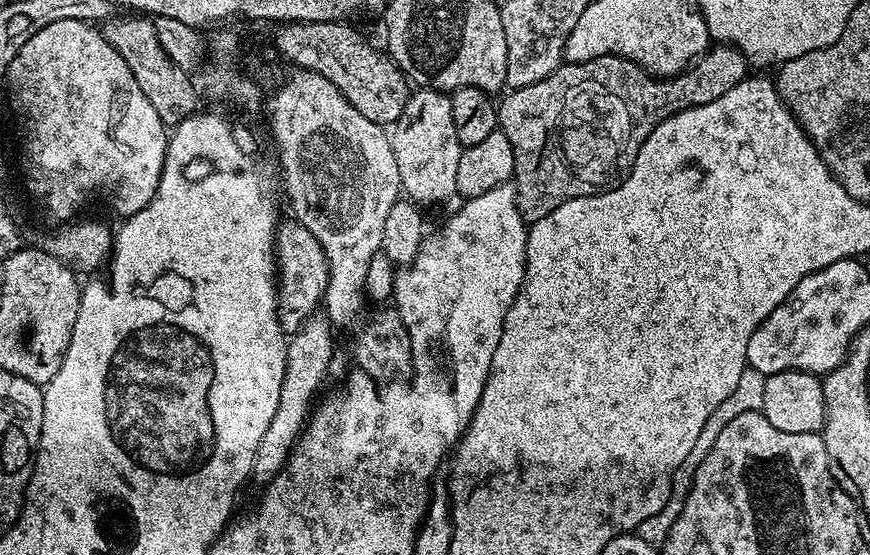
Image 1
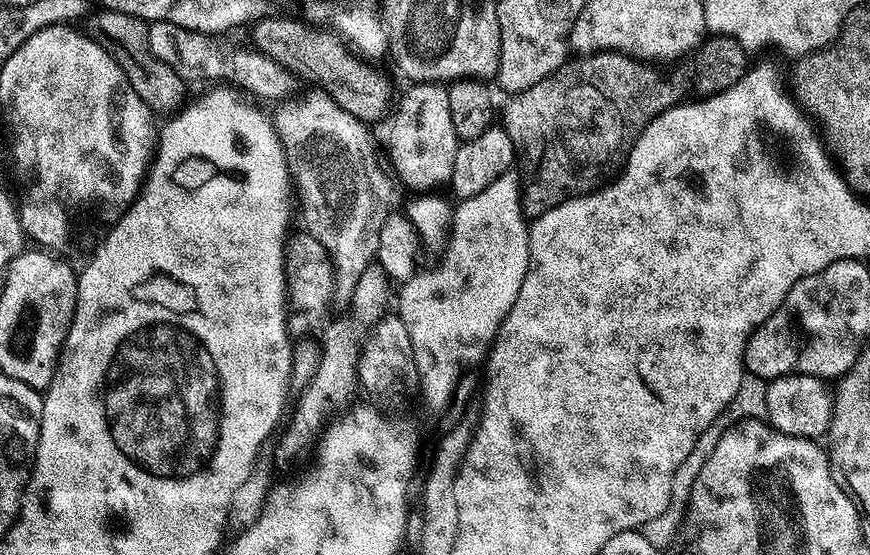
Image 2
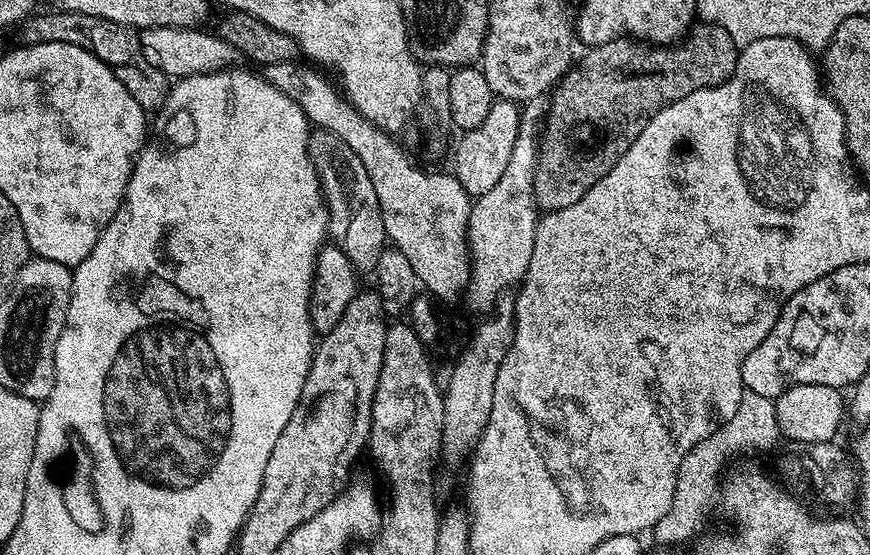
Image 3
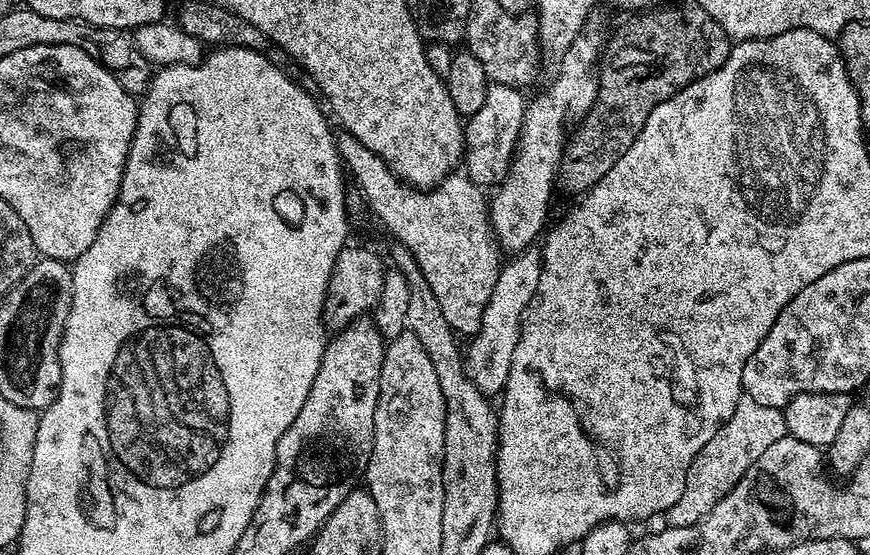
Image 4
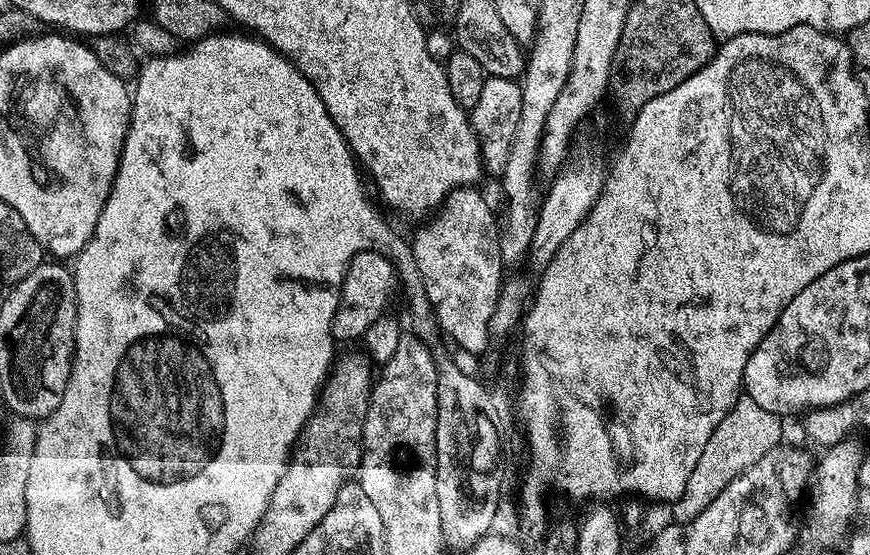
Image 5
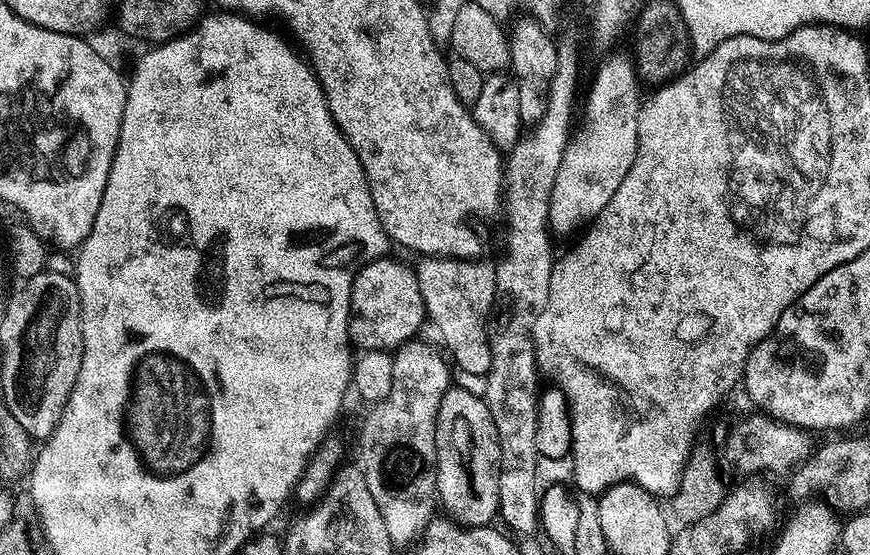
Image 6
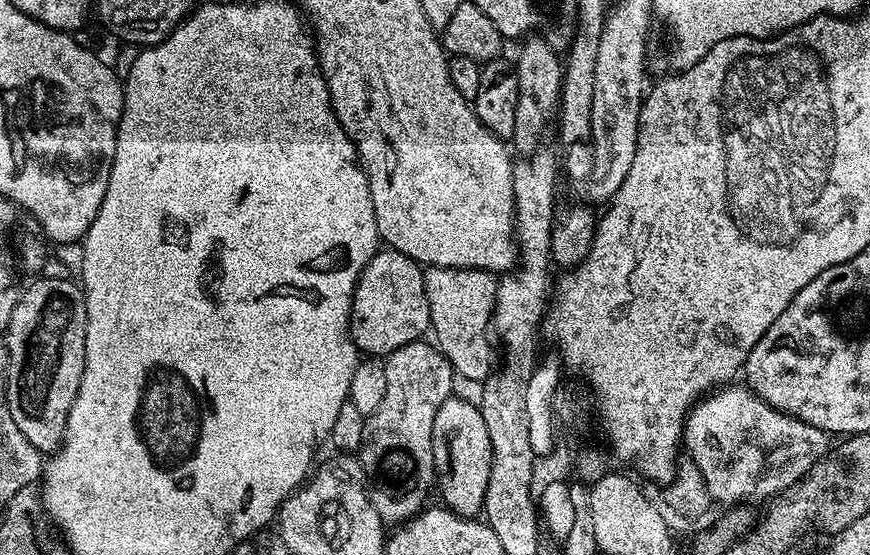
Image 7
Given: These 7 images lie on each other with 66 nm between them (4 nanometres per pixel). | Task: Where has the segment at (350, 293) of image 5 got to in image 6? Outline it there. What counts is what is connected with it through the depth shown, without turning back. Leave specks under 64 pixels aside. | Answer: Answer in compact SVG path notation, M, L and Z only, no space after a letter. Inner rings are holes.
M388 258L369 260L357 271L352 283L348 338L360 350L395 350L413 339L419 333L416 331L426 324L424 299L415 271L396 260L384 259Z

